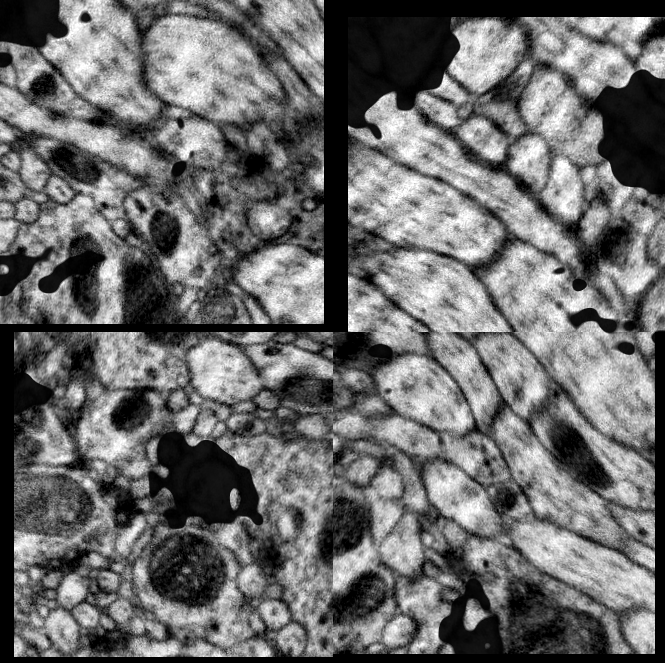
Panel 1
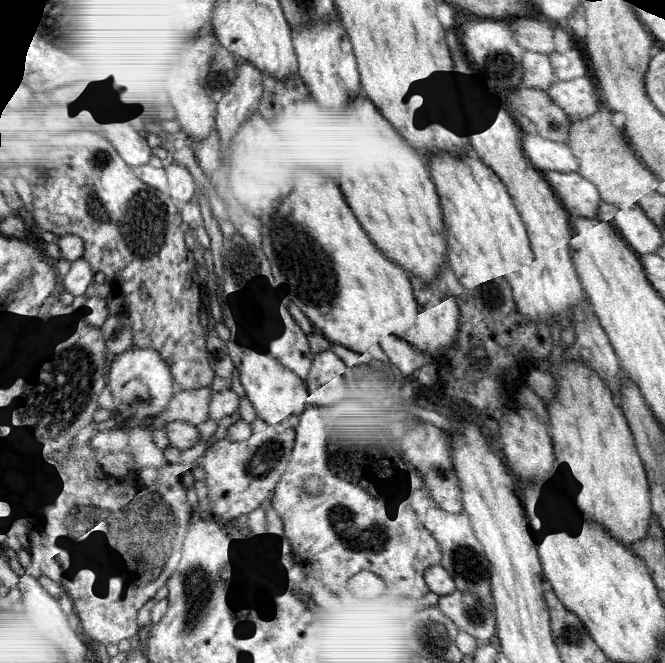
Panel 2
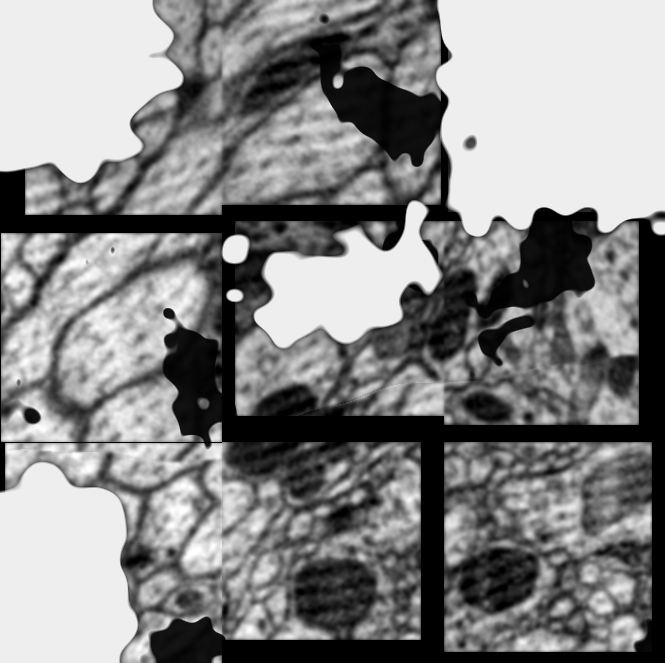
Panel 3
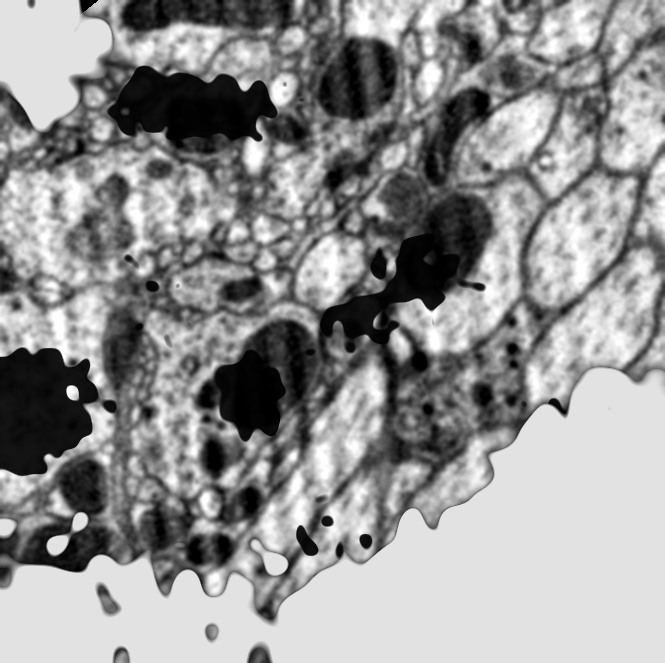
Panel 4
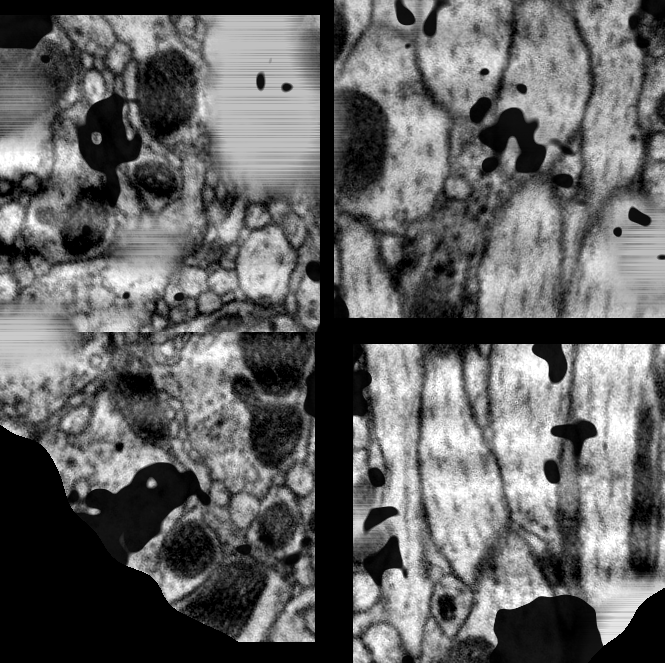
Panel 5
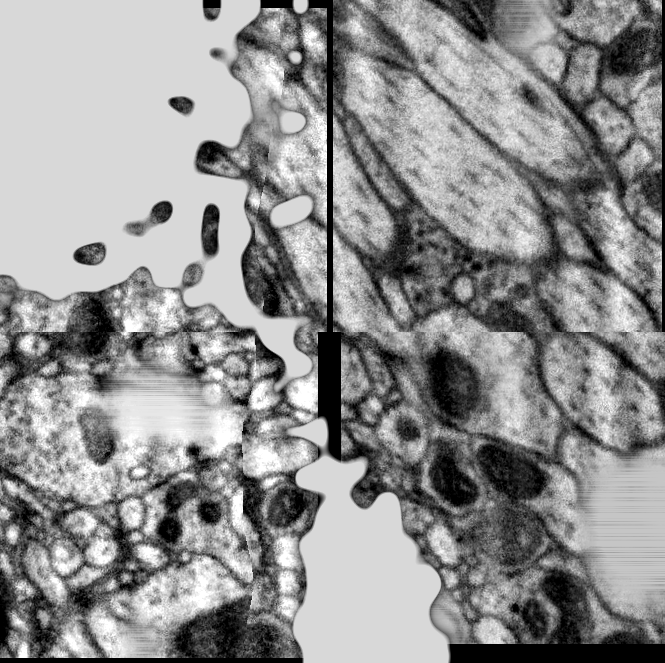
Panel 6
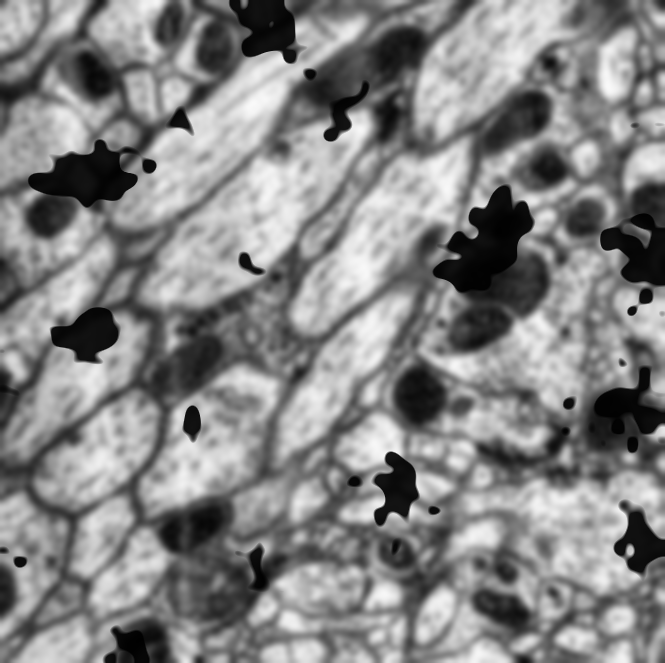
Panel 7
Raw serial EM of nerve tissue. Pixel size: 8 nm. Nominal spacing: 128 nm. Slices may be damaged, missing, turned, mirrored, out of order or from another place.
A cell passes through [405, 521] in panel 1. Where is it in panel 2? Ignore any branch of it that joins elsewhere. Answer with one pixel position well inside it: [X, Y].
[134, 151]

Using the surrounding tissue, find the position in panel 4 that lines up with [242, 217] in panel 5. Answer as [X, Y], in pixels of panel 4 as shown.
[346, 210]

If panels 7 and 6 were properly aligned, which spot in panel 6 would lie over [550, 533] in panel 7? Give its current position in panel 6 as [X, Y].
[136, 445]

